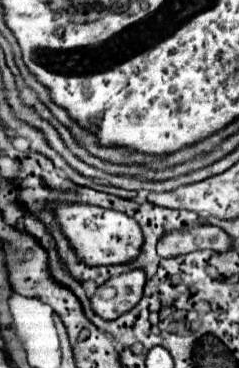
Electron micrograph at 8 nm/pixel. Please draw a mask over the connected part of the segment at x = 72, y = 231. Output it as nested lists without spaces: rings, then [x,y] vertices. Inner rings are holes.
[[[57,205],[59,225],[69,239],[69,243],[77,249],[77,255],[87,265],[117,265],[137,257],[139,247],[143,243],[141,229],[135,219],[127,217],[125,213],[101,209],[95,205]]]

